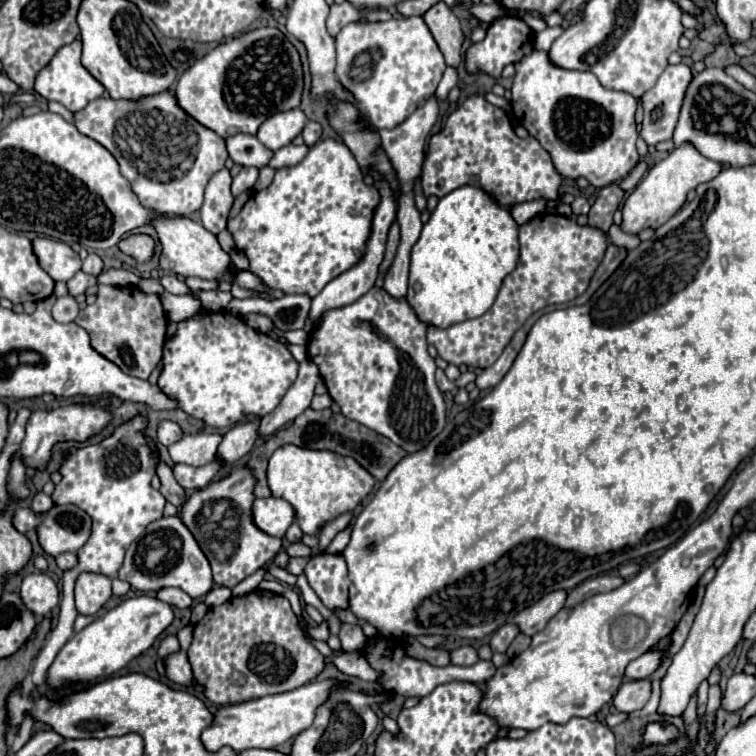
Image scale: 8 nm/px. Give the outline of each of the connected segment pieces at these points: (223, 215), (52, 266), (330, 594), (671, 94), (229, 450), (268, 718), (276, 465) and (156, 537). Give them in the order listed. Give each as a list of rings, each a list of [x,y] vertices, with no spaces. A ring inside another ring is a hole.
[[[222,168],[220,172],[216,172],[208,186],[206,186],[206,196],[204,196],[204,204],[200,208],[202,214],[202,224],[206,230],[210,230],[212,234],[220,234],[226,228],[228,222],[228,214],[232,208],[232,194],[230,194],[230,170]]]
[[[36,238],[36,240],[32,240],[32,244],[34,244],[34,252],[40,260],[40,266],[50,274],[50,278],[54,282],[58,282],[58,280],[68,282],[82,268],[80,256],[64,242]]]
[[[318,554],[304,568],[310,588],[330,610],[350,610],[350,588],[342,554]]]
[[[686,64],[668,66],[658,78],[656,86],[644,92],[644,96],[640,98],[644,108],[642,138],[646,140],[648,146],[672,138],[682,98],[690,80],[692,72]]]
[[[258,420],[256,422],[244,422],[244,424],[230,428],[222,436],[216,458],[226,466],[236,464],[240,458],[244,458],[254,448],[254,444],[258,440],[256,432],[258,432]]]
[[[332,680],[312,682],[292,692],[282,692],[282,694],[254,698],[232,706],[222,706],[214,714],[212,724],[202,732],[202,744],[208,752],[218,752],[224,746],[230,746],[236,752],[242,752],[248,748],[276,748],[312,726],[316,704],[320,704],[320,700],[328,696],[332,684],[334,684]]]
[[[294,444],[280,446],[268,462],[268,486],[274,498],[292,504],[298,526],[304,534],[318,534],[320,528],[342,512],[352,512],[376,486],[376,478],[354,458],[328,450],[310,450]]]
[[[164,516],[146,526],[142,536],[130,544],[124,564],[118,572],[120,580],[126,580],[136,590],[156,592],[166,586],[176,586],[184,590],[190,598],[206,596],[212,590],[212,570],[210,564],[194,540],[192,532],[178,516]]]

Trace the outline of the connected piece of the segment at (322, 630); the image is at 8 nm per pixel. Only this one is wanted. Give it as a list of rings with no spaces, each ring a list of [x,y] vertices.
[[[324,620],[318,626],[310,625],[310,628],[308,628],[308,633],[311,635],[312,638],[319,640],[319,641],[326,642],[329,638],[329,630],[328,630],[327,622]]]

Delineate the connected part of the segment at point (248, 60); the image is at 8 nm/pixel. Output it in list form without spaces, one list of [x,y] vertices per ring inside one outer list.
[[[258,28],[216,46],[190,66],[180,76],[174,96],[188,116],[218,136],[228,138],[238,132],[256,134],[260,128],[256,134],[258,140],[276,152],[290,144],[308,120],[296,108],[300,106],[302,86],[302,66],[296,48],[278,28]]]

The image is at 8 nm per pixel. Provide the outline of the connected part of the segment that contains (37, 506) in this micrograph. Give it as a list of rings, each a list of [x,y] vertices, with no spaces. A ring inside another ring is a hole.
[[[38,492],[34,496],[34,500],[32,500],[32,510],[34,512],[48,512],[52,506],[54,506],[52,498],[48,494],[44,494],[44,492]]]

